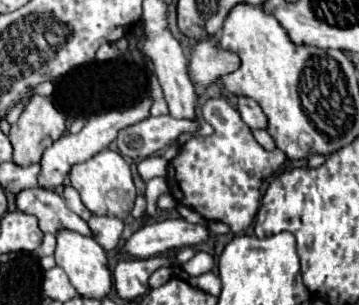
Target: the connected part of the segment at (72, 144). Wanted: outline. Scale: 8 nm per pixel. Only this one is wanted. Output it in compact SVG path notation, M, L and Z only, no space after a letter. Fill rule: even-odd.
M146 96L146 100L140 100L138 104L126 108L126 110L110 110L110 112L104 112L104 114L98 114L98 116L92 116L78 134L64 134L42 156L42 160L40 160L40 174L38 174L38 186L40 188L52 188L52 190L56 186L60 186L62 180L68 176L68 172L70 172L70 168L74 164L86 162L90 156L106 150L110 146L110 142L114 142L116 134L122 128L132 126L132 124L148 118L150 116L150 108L152 108L152 98Z

